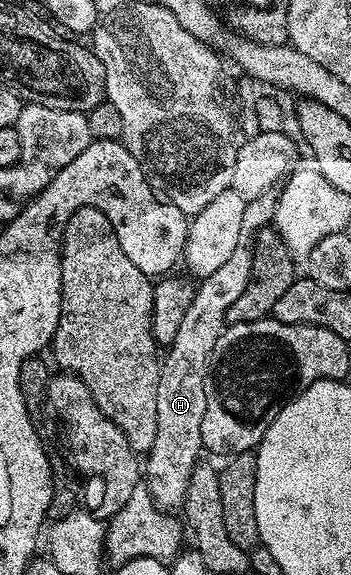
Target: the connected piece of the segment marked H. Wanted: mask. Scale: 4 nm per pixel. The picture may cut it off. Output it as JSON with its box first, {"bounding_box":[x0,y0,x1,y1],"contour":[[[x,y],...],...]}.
{"bounding_box":[144,190,277,512],"contour":[[[266,190],[247,201],[240,223],[240,244],[236,244],[232,257],[218,271],[197,283],[192,304],[188,304],[188,312],[180,320],[180,332],[176,332],[176,340],[167,349],[170,351],[167,354],[165,351],[161,359],[160,388],[156,388],[156,440],[152,440],[152,448],[144,458],[144,484],[163,512],[174,512],[181,507],[188,492],[188,480],[200,461],[198,453],[203,453],[200,424],[204,424],[206,373],[212,348],[216,348],[216,340],[220,340],[228,325],[228,308],[236,304],[248,284],[254,255],[252,240],[273,223],[277,202],[274,190]]]}

